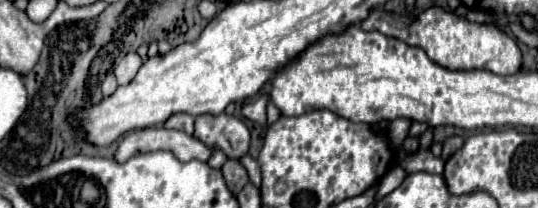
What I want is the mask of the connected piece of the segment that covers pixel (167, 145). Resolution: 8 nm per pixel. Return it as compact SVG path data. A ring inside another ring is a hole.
M155 126L155 128L129 132L121 140L115 158L117 162L125 162L135 154L157 152L157 150L169 150L181 162L189 162L189 160L207 162L213 154L211 146L199 142L195 136L185 134L183 130L167 130L165 126Z

